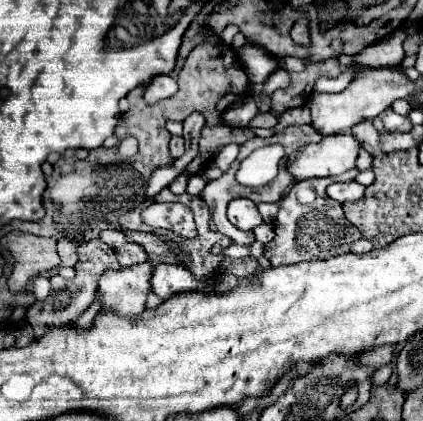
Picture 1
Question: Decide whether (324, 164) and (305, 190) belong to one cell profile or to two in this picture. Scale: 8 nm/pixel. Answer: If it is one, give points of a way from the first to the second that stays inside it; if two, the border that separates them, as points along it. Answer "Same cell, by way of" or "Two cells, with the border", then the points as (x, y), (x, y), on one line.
Two cells, with the border (294, 182), (304, 181), (312, 178), (339, 176), (351, 170), (354, 166), (356, 166)

